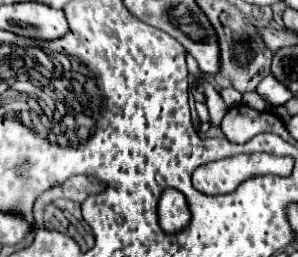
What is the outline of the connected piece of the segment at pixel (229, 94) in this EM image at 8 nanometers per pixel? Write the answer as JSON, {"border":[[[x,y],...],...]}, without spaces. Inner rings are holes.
{"border":[[[227,87],[227,89],[221,89],[219,93],[221,93],[221,97],[223,97],[223,101],[225,101],[227,107],[231,107],[231,105],[241,105],[241,97],[243,97],[243,95],[241,95],[237,89]]]}

